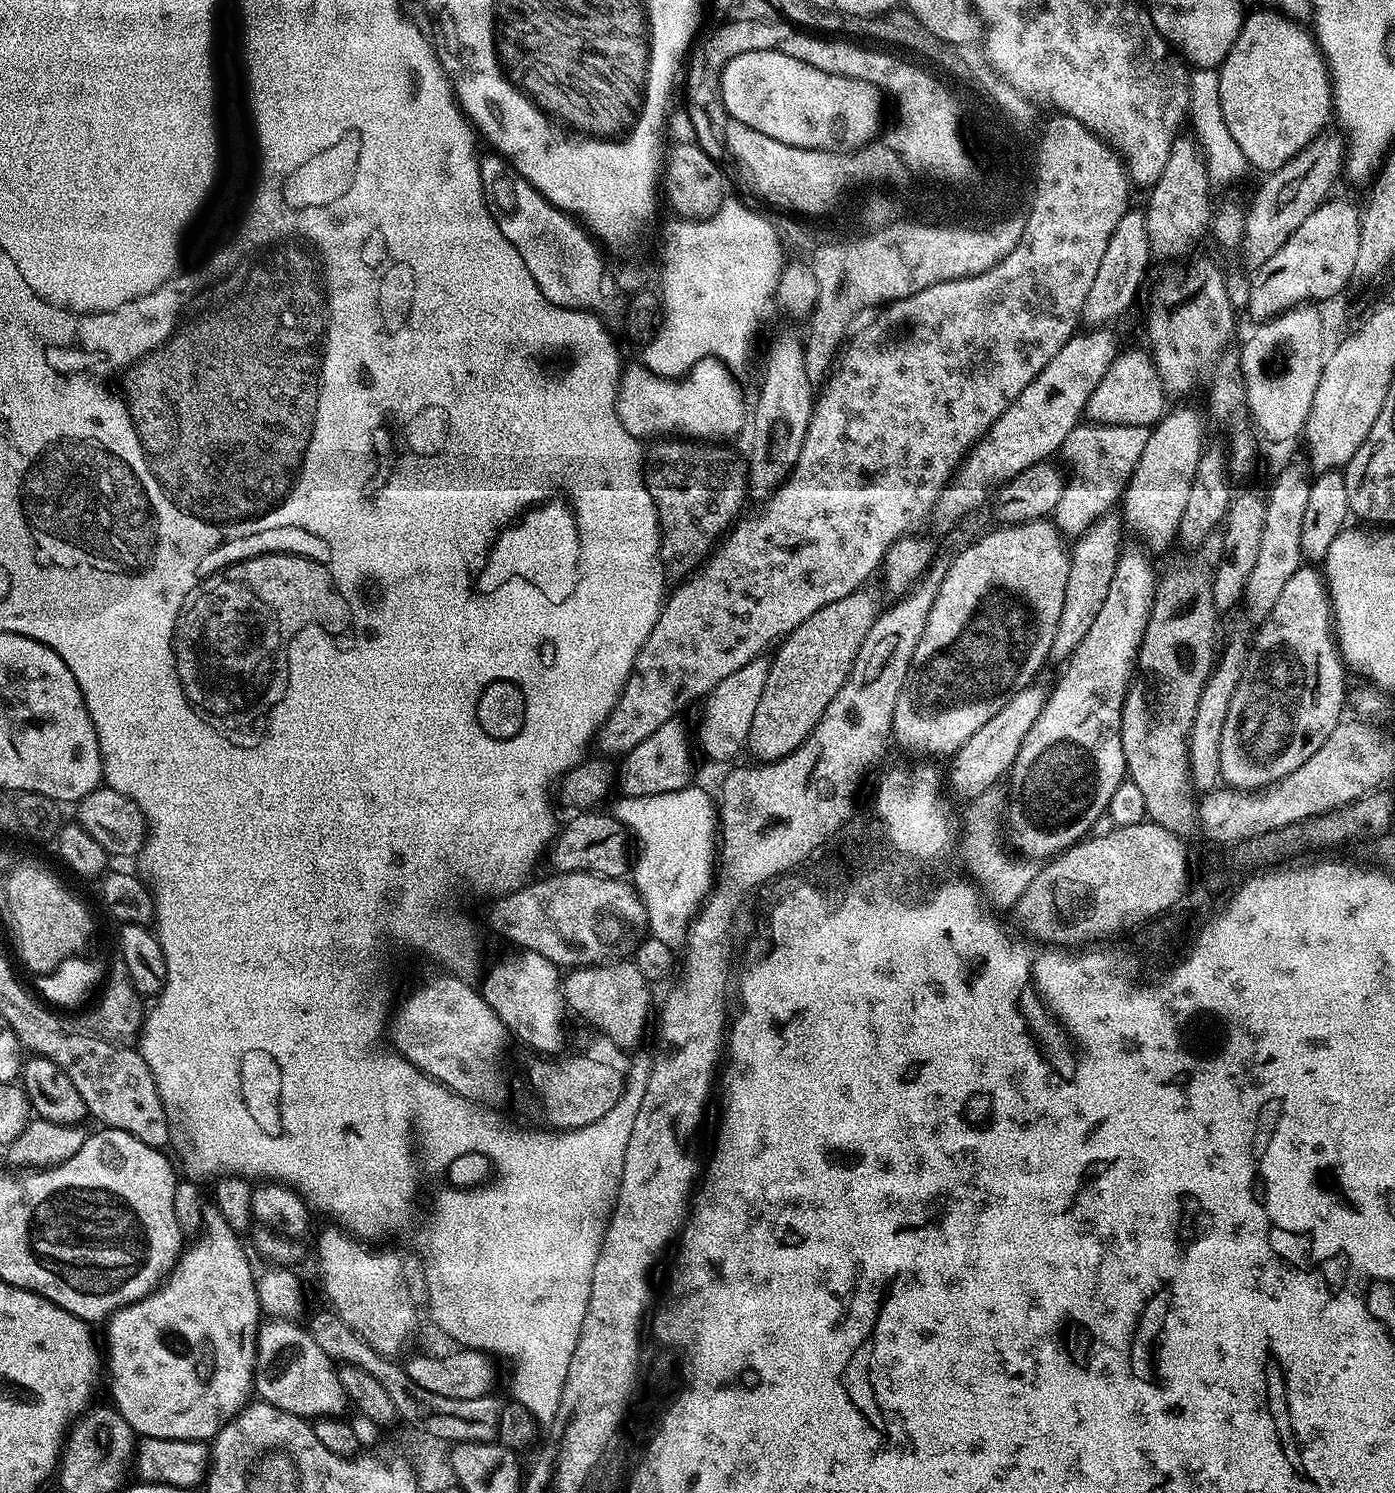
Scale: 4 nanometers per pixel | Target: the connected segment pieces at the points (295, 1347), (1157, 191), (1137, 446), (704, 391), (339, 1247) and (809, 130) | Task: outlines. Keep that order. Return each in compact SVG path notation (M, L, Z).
M273 1318L261 1323L256 1335L255 1395L265 1404L286 1410L286 1414L305 1418L340 1416L350 1403L339 1381L337 1365L314 1342L307 1327L299 1328L298 1324Z
M1177 138L1170 146L1169 157L1166 158L1166 166L1162 174L1157 178L1155 184L1151 185L1148 196L1148 208L1144 212L1146 218L1146 230L1148 231L1148 245L1152 248L1152 256L1168 256L1184 251L1190 247L1195 240L1200 240L1206 236L1206 229L1213 218L1214 202L1208 197L1208 166L1204 163L1204 157L1195 139L1183 140Z
M1081 422L1066 438L1062 449L1063 455L1068 455L1072 463L1072 470L1076 477L1069 479L1062 494L1062 502L1058 502L1054 513L1054 523L1061 533L1068 538L1079 538L1087 528L1100 516L1109 515L1112 506L1121 501L1124 489L1128 487L1130 478L1138 466L1138 458L1142 458L1142 449L1146 446L1149 429L1134 426L1118 426L1117 424L1097 424L1095 422Z
M716 357L699 360L683 380L660 377L643 365L629 369L627 367L621 375L619 398L616 400L619 421L628 434L639 440L666 437L715 444L730 442L728 440L748 424L748 405L746 406L744 394L733 376L735 375L731 369L725 367Z
M336 1228L326 1229L316 1240L320 1280L324 1283L324 1292L328 1295L329 1302L332 1303L329 1304L331 1311L338 1313L342 1322L354 1329L367 1344L374 1346L374 1350L378 1350L383 1356L395 1357L396 1352L405 1351L404 1335L410 1327L408 1312L412 1308L412 1304L408 1304L408 1292L404 1292L404 1283L400 1281L400 1264L397 1260L392 1260L392 1256L379 1256L377 1252L373 1252L363 1239Z
M766 49L730 58L721 74L719 103L728 111L727 115L731 119L746 126L754 126L754 130L762 130L762 134L770 134L770 138L786 142L795 148L855 150L865 147L875 137L872 135L880 120L879 98L881 99L879 95L873 94L857 80L831 76L806 62L788 57L784 51Z

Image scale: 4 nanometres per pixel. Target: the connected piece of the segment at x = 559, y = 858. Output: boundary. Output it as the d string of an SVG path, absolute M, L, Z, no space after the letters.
M584 810L581 811L579 814L573 815L576 816L573 818L572 821L569 822L568 825L561 827L559 829L558 835L555 837L554 843L551 845L550 848L550 856L552 852L552 864L557 873L563 874L565 872L592 872L595 876L606 876L609 878L620 878L625 875L629 871L630 868L630 856L628 860L628 844L630 848L630 836L629 833L626 831L624 825L619 824L619 822L616 821L616 817L611 814L605 814L603 816L602 813L600 813L600 810Z

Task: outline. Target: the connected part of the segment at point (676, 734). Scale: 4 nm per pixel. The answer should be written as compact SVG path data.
M679 719L666 721L646 742L634 746L634 750L624 753L618 764L618 792L620 796L642 798L650 794L666 794L682 790L693 783L692 764L688 761L688 742L684 738L684 728Z

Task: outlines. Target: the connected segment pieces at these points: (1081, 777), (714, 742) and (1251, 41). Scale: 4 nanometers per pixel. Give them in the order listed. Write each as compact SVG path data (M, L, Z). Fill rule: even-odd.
M1130 544L1121 547L1110 591L1106 593L1106 602L1102 602L1102 610L1098 610L1098 618L1094 618L1094 626L1090 626L1090 634L1082 638L1082 642L1068 657L1068 669L1061 674L1056 689L1051 689L1042 714L1026 734L1018 750L1018 758L1012 763L1010 781L1013 796L1012 805L1008 808L1008 820L1014 827L1020 828L1019 851L1037 862L1056 858L1083 841L1091 833L1088 831L1099 822L1100 815L1111 806L1120 783L1126 780L1120 738L1120 710L1134 671L1136 653L1140 650L1146 626L1150 622L1158 579L1158 572L1152 569L1153 557L1143 547L1140 549L1138 545Z
M752 661L742 670L722 678L718 686L709 692L702 701L700 712L700 748L712 760L732 760L740 751L745 751L748 735L754 722L754 710L762 702L762 690L766 690L768 664Z
M1263 10L1264 12L1252 12L1243 17L1240 33L1236 36L1236 41L1232 43L1232 48L1228 52L1227 58L1220 65L1220 101L1222 102L1222 114L1226 118L1226 126L1230 126L1230 134L1234 134L1234 142L1242 149L1242 154L1248 160L1249 165L1257 168L1261 174L1269 174L1278 170L1284 163L1290 162L1295 155L1299 154L1307 144L1311 143L1316 136L1319 136L1329 126L1328 119L1331 121L1334 116L1334 101L1332 99L1332 81L1328 65L1324 63L1324 53L1320 51L1320 45L1316 43L1313 33L1308 32L1303 23L1283 16L1275 10Z

